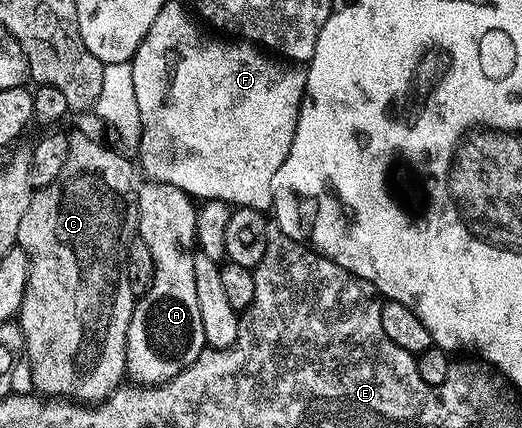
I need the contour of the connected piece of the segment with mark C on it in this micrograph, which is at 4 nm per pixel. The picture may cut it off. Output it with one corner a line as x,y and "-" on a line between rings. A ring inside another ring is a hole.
76,130
68,133
69,152
67,162
58,178
51,185
38,187
28,204
22,221
19,222
19,234
17,235
18,247
24,250
28,256
28,280
24,290
23,302
19,313
19,327
25,346
24,355
29,355
29,376
38,393
45,398
64,398
66,401
80,402
85,406
93,406
106,400
118,388
122,387
126,379
125,347
127,346
127,330
131,326
131,314
137,298
133,295
131,284
127,279
126,260
129,257
130,244
136,239
138,226
138,202
136,194
137,175
135,164
119,154
117,151
107,148
103,142
93,141
87,135

